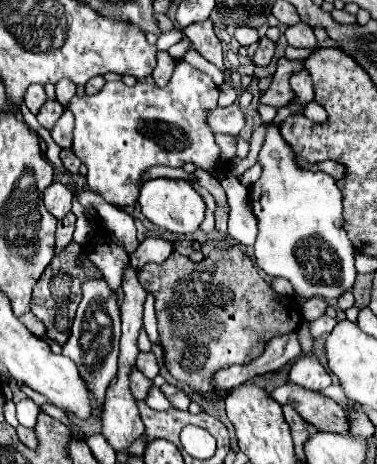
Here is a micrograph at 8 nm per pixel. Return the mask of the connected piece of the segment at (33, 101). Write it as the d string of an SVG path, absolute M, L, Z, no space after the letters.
M30 85L28 91L26 91L26 97L24 97L24 105L36 115L40 111L40 107L46 103L46 91L42 85Z

